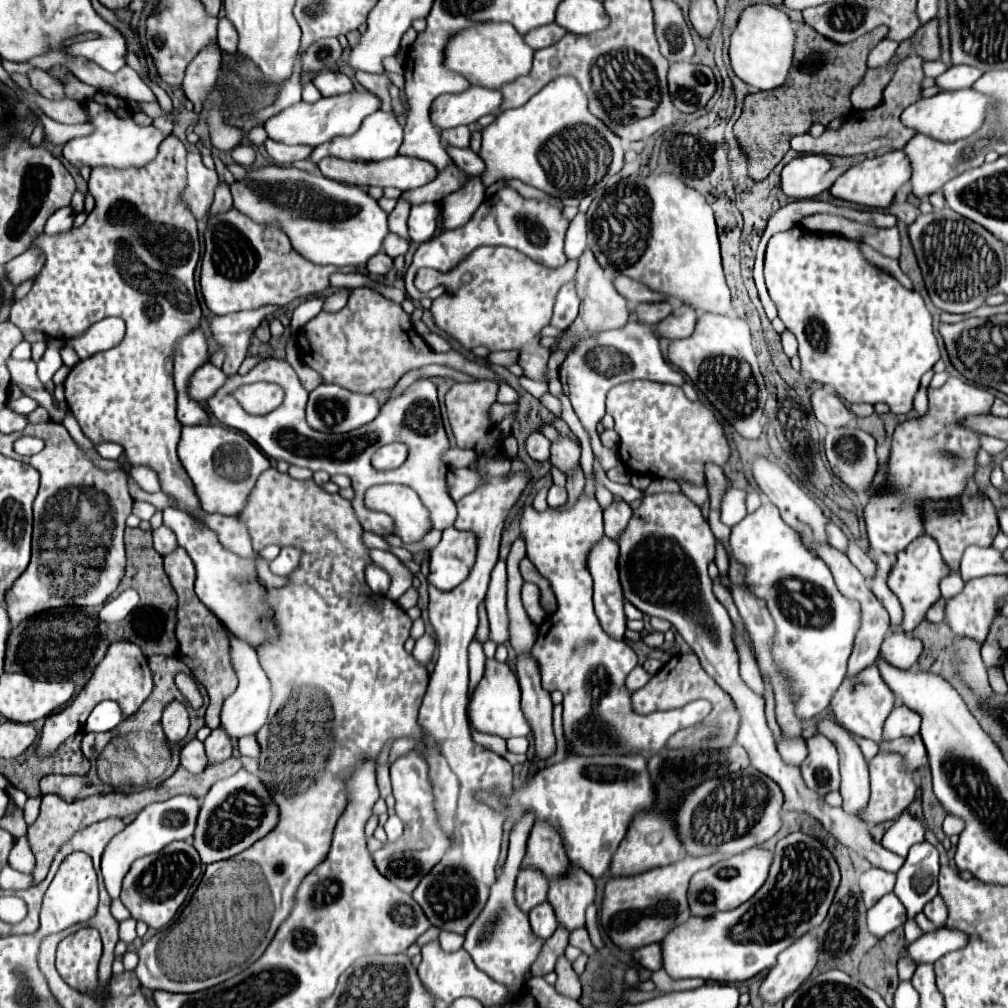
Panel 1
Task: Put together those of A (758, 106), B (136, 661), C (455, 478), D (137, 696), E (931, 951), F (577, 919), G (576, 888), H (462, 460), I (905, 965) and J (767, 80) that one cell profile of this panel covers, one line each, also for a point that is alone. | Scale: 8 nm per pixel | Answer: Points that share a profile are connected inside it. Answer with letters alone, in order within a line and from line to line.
A
B D
C
E
F G
H
I
J

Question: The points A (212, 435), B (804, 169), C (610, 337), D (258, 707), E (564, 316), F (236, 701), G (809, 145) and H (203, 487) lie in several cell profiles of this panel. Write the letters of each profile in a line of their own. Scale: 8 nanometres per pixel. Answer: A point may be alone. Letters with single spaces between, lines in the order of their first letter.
A H
B
C
D F
E
G

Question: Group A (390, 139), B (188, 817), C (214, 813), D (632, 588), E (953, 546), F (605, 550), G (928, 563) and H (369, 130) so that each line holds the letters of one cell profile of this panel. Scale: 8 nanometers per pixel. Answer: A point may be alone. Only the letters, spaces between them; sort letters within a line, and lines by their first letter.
A H
B
C
D
E
F
G

